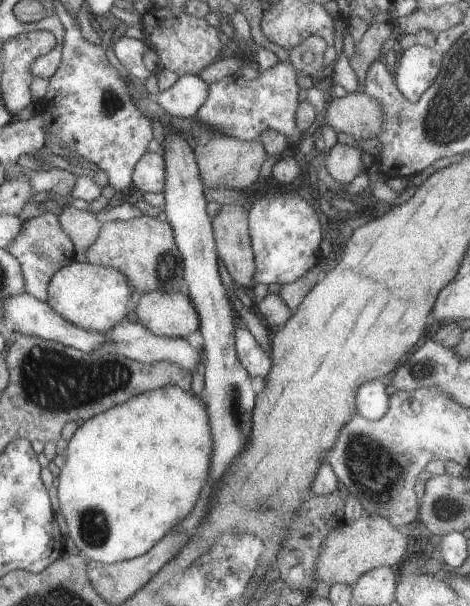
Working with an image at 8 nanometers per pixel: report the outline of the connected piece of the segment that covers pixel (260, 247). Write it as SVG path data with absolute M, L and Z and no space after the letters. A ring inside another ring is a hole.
M265 194L257 196L247 207L251 226L252 248L255 252L255 284L291 284L323 259L320 250L323 239L322 214L306 200L294 194Z

